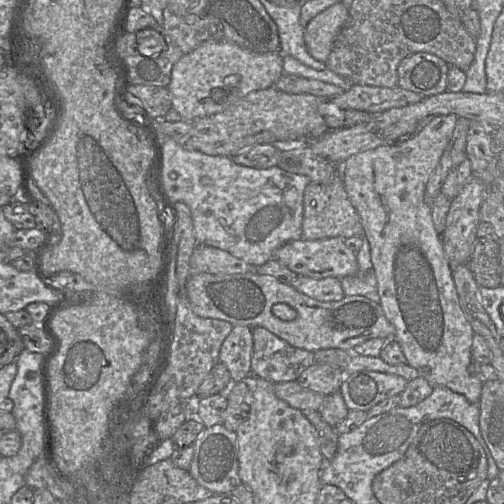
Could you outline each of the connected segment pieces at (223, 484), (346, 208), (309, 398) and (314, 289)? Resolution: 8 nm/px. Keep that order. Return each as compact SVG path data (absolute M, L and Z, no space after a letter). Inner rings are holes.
M222 424L204 428L192 444L194 453L189 472L203 487L215 495L231 494L242 481L239 477L236 433L227 430Z
M337 172L323 184L309 183L304 190L304 212L302 236L305 240L321 240L332 237L349 238L362 236L363 226L360 217L349 200L341 178Z
M296 381L274 384L274 393L276 397L300 411L319 411L326 398L323 394L301 387Z
M298 275L291 285L298 292L322 302L339 301L345 296L341 279L337 277L314 279Z

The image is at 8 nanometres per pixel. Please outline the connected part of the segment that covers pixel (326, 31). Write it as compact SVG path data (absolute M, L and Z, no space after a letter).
M338 2L317 14L305 27L304 42L308 53L326 63L332 46L349 17L349 11Z

